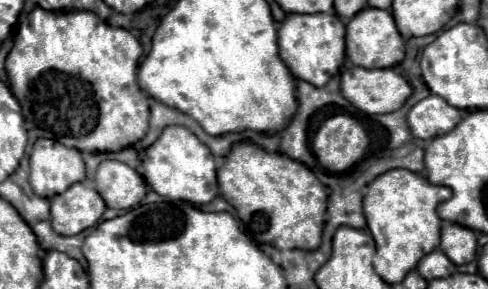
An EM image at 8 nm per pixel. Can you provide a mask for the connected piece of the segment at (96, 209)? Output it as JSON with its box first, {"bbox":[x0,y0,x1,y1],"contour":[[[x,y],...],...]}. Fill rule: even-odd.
{"bbox":[50,183,106,235],"contour":[[[76,183],[50,199],[50,223],[60,235],[78,235],[94,227],[106,209],[104,199],[88,183]]]}

